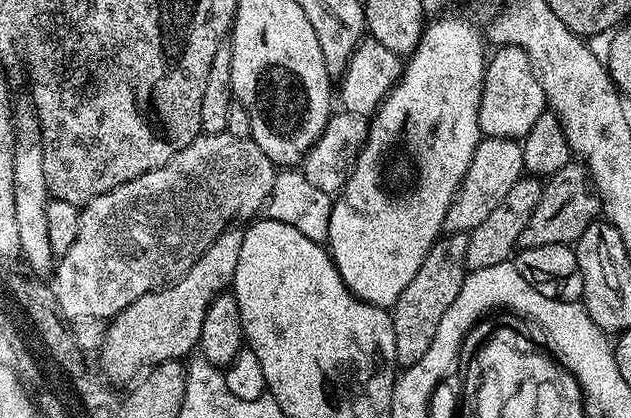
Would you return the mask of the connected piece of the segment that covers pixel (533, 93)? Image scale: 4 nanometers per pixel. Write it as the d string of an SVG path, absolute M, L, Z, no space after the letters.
M509 44L497 47L496 53L487 57L484 65L482 98L478 110L480 131L484 136L520 140L538 122L546 110L542 86L530 66L530 58L518 46Z

